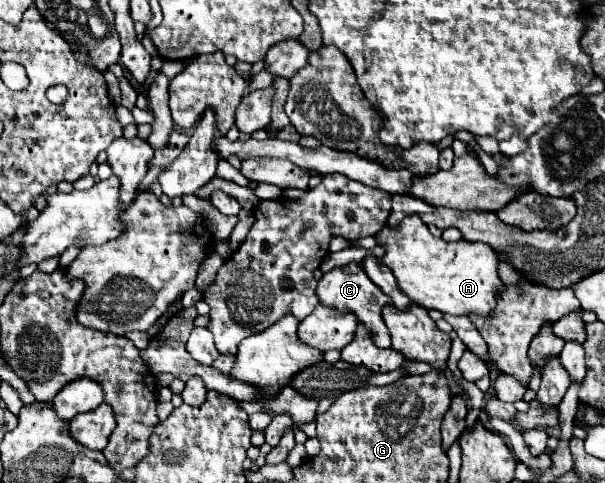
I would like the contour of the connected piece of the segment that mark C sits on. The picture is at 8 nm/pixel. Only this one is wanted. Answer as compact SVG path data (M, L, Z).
M352 261L344 267L334 267L332 271L326 271L322 275L322 279L318 281L316 293L320 297L322 305L334 307L338 311L352 311L360 323L366 325L368 333L372 335L372 339L376 341L378 347L390 347L390 333L382 321L382 305L386 305L390 301L390 297L386 293L380 293L380 289L376 289L376 285L372 285L370 277L364 273L362 265Z

